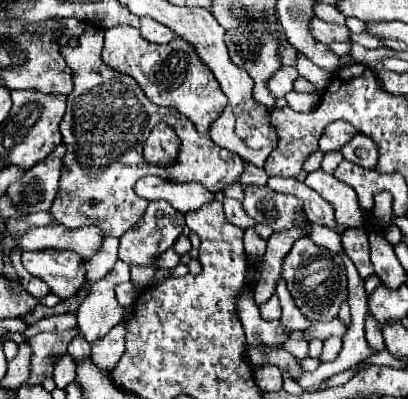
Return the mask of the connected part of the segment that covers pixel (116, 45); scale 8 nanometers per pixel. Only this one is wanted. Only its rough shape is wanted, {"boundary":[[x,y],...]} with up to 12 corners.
{"boundary":[[106,30],[102,60],[200,134],[228,104],[196,50]]}

